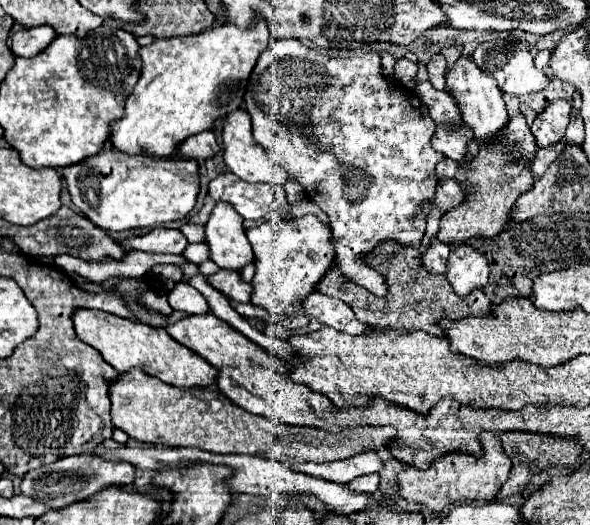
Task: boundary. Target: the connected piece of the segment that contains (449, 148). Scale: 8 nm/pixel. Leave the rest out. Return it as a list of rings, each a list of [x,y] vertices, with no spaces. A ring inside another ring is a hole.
[[[438,127],[432,137],[432,147],[444,157],[460,161],[462,153],[466,153],[466,141],[470,139],[474,139],[470,137],[470,129],[462,129],[462,133],[446,133],[442,127]]]

